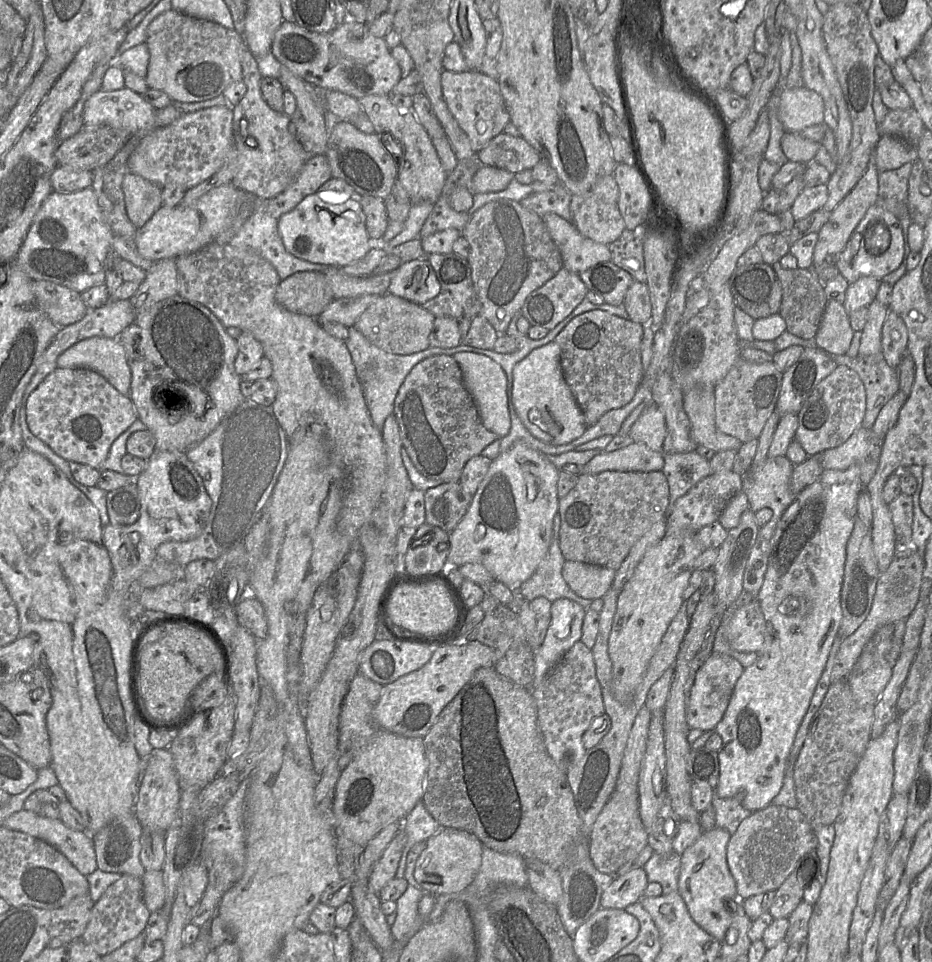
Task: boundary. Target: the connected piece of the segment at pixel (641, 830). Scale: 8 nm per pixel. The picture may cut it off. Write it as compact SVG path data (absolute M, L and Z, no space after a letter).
M642 707L638 712L622 759L622 766L616 786L594 823L590 834L590 856L595 868L615 875L628 862L633 861L648 845L648 832L643 825L639 810L639 776L641 763L646 751L651 711Z

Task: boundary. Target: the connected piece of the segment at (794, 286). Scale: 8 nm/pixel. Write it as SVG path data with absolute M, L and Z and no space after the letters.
M780 261L771 265L782 286L780 315L785 320L787 331L802 339L814 339L818 331L824 310L828 303L824 284L818 279L812 268L784 269Z

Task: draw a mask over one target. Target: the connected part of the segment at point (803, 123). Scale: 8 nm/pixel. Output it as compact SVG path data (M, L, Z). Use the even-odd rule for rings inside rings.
M786 88L778 106L778 118L787 132L800 133L803 129L824 123L824 102L820 95L808 88Z

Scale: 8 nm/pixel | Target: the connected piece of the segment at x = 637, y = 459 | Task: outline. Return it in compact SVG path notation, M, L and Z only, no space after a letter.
M633 443L613 452L600 453L580 468L581 474L650 472L662 471L664 464L663 453L651 450L644 443Z

